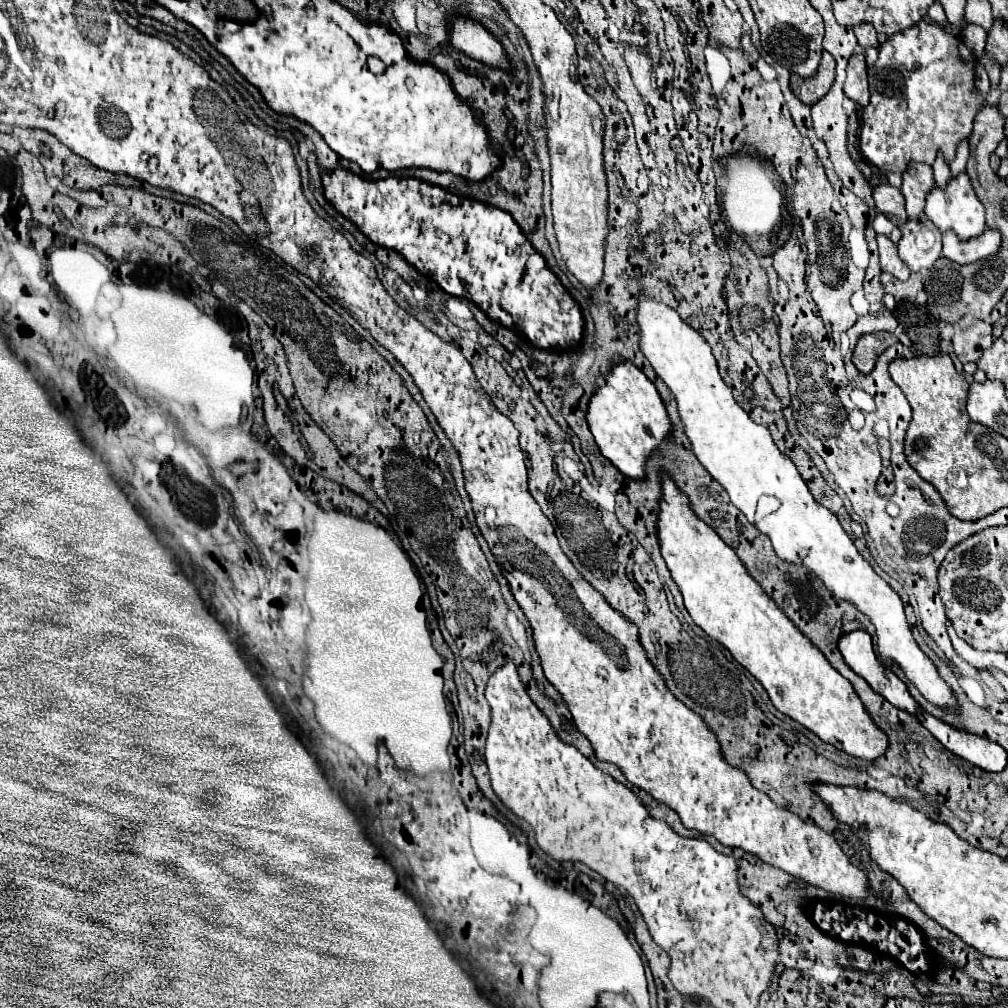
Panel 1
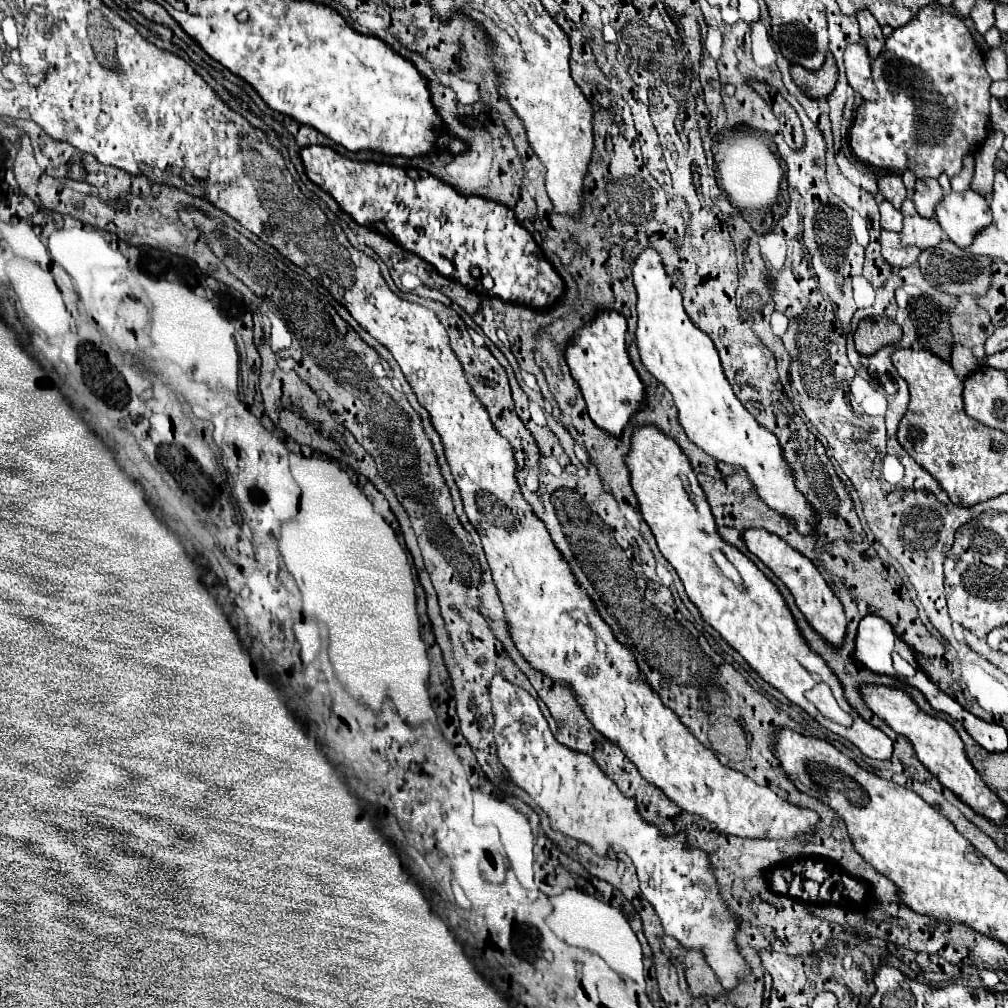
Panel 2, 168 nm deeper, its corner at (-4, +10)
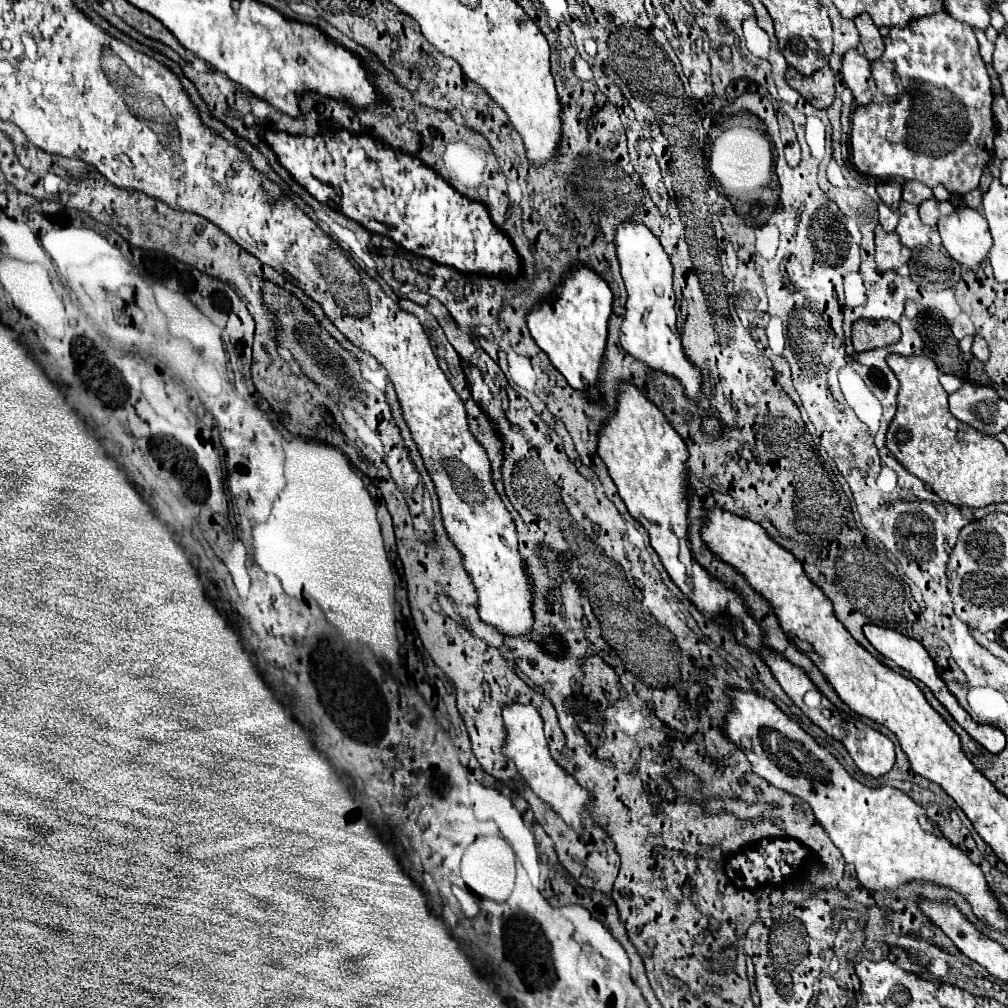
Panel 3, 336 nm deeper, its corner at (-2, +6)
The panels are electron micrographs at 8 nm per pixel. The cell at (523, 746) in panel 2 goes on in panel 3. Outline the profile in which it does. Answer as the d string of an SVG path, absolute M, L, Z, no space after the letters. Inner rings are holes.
M511 704L503 710L503 720L507 728L507 744L503 748L505 756L511 758L519 770L519 774L529 782L531 790L547 802L563 820L567 826L571 826L575 832L581 832L583 828L583 814L585 806L589 802L589 792L581 788L577 782L573 782L573 776L567 774L549 754L547 740L543 734L543 718L531 704Z

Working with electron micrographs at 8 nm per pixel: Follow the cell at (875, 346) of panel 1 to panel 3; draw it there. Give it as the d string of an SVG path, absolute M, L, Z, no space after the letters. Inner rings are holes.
M857 320L853 324L853 348L857 352L881 348L901 338L901 330L891 320Z

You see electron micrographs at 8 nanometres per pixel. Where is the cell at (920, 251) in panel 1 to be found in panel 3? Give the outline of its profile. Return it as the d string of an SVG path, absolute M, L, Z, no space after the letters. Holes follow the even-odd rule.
M901 202L899 206L899 224L897 224L897 234L901 236L901 244L907 248L915 248L915 246L923 246L929 242L929 234L931 228L925 226L919 220L919 212L917 206Z

